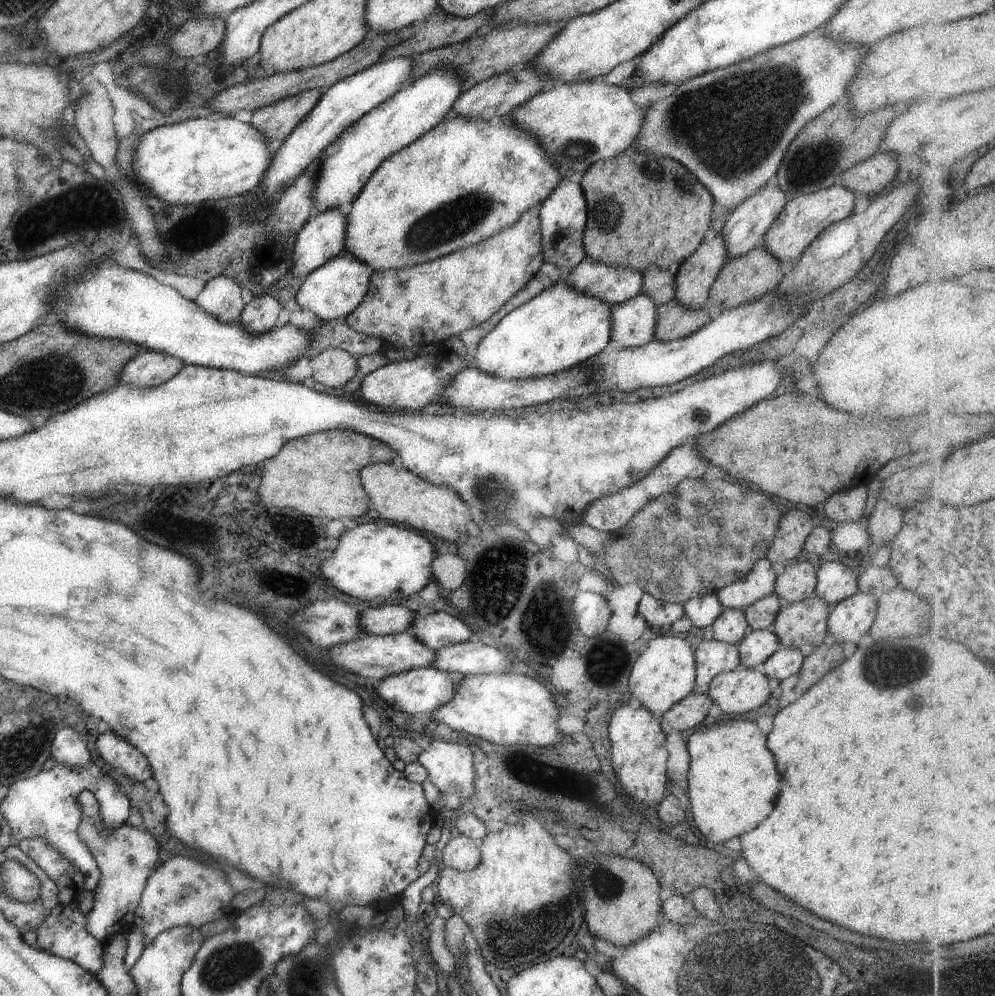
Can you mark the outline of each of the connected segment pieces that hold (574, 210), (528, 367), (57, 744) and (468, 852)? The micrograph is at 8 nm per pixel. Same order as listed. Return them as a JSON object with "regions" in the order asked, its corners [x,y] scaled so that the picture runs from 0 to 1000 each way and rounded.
{"regions":[[[[570,180],[554,191],[554,195],[541,206],[544,259],[546,264],[558,265],[561,269],[576,269],[589,257],[585,235],[590,221],[590,209],[583,185]]],[[[558,283],[511,313],[474,350],[474,367],[502,380],[528,382],[570,371],[599,357],[614,340],[614,306]]],[[[57,730],[51,747],[51,762],[67,769],[87,769],[91,765],[85,744],[69,730]]],[[[455,836],[455,839],[445,849],[440,861],[445,870],[460,874],[473,873],[481,867],[482,863],[480,844]]]]}

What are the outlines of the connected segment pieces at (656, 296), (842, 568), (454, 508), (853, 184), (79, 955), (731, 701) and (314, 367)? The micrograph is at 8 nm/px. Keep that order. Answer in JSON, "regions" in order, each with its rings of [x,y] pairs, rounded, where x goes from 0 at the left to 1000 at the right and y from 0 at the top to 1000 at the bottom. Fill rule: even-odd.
{"regions":[[[[652,267],[645,273],[644,295],[652,297],[659,307],[674,302],[677,299],[677,276],[676,270]]],[[[842,563],[824,566],[819,578],[820,585],[817,595],[834,607],[857,598],[862,592],[860,573]]],[[[398,463],[370,466],[361,472],[361,484],[380,518],[397,526],[403,524],[415,531],[455,544],[473,522],[471,510],[453,490],[437,488],[406,471]]],[[[881,151],[869,161],[869,175],[859,177],[859,166],[851,169],[843,179],[843,185],[857,193],[876,197],[884,193],[899,177],[891,175],[893,169],[899,169],[907,163],[905,159],[899,159],[901,155],[889,151]],[[895,165],[895,167],[893,167]]],[[[76,906],[67,907],[66,910],[56,909],[53,914],[45,920],[45,924],[39,928],[36,934],[37,948],[42,955],[61,961],[63,963],[75,966],[77,970],[81,970],[83,974],[91,976],[95,979],[97,974],[102,972],[102,960],[104,958],[103,947],[95,944],[87,934],[85,934],[87,922],[79,916]]],[[[743,669],[739,673],[724,675],[718,679],[710,696],[716,705],[724,711],[726,718],[737,720],[753,715],[757,711],[763,711],[773,701],[775,691],[773,691],[773,682],[769,678],[759,675],[756,671]]],[[[328,349],[310,357],[313,380],[325,388],[342,390],[351,384],[359,372],[355,356],[343,349]]]]}

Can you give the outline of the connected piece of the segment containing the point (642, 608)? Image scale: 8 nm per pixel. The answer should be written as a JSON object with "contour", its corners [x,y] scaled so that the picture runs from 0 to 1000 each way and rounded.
{"contour":[[[648,594],[642,602],[640,614],[646,618],[653,631],[660,631],[660,633],[665,629],[674,629],[687,617],[685,607],[660,602]]]}

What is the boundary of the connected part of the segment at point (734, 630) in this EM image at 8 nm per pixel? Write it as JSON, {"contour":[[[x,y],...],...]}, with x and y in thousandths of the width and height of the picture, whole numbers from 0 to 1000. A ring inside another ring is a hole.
{"contour":[[[728,610],[719,620],[717,627],[714,628],[717,634],[717,642],[741,648],[749,639],[752,627],[747,618],[746,611]]]}

